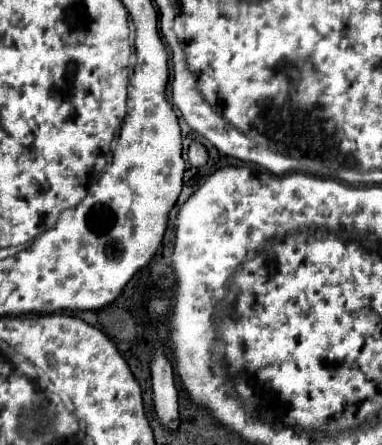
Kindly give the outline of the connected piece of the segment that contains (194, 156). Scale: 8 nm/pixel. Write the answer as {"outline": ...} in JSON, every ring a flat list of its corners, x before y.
{"outline":[[194,141,190,145,190,149,188,149,188,161,190,161,190,165,192,167,202,167,202,165,206,165,206,159,208,159,208,155,206,155,204,145]]}

